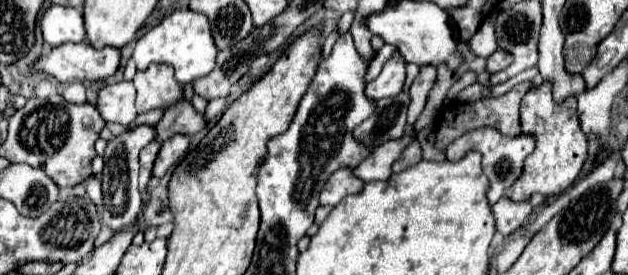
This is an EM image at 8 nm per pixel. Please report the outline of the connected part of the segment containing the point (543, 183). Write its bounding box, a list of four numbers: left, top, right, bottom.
[512,81,588,201]

